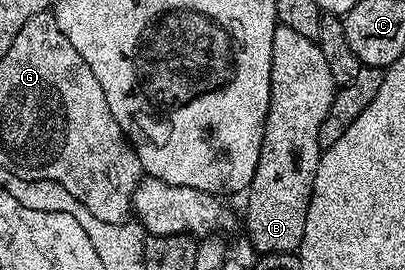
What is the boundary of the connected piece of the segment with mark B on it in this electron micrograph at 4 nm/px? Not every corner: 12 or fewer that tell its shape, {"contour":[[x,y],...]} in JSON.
{"contour":[[276,24],[247,197],[256,254],[295,253],[337,92],[328,54]]}

